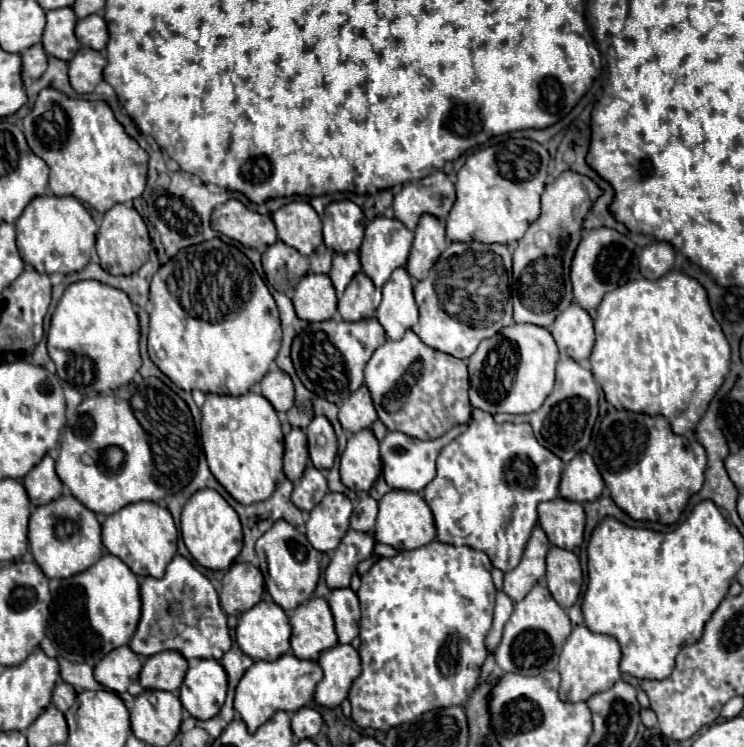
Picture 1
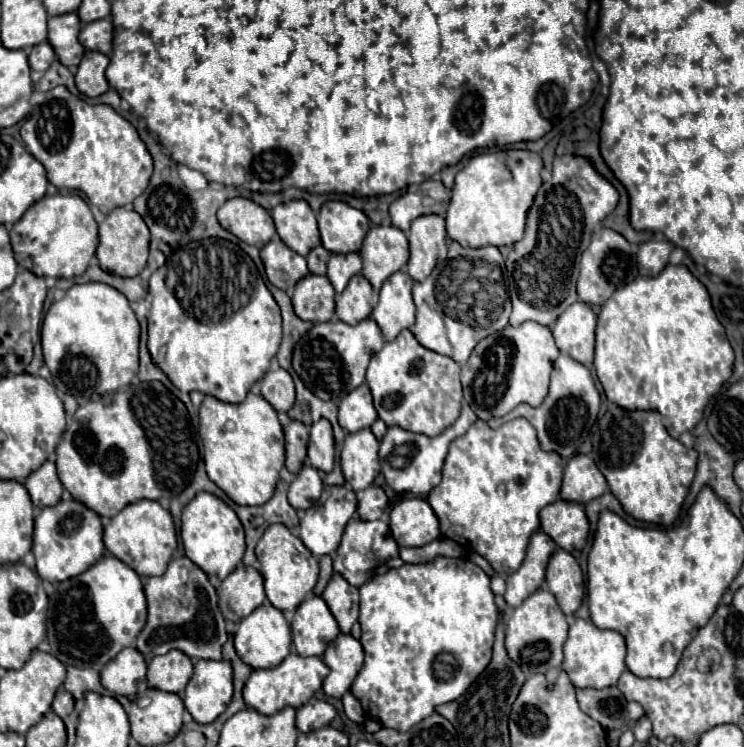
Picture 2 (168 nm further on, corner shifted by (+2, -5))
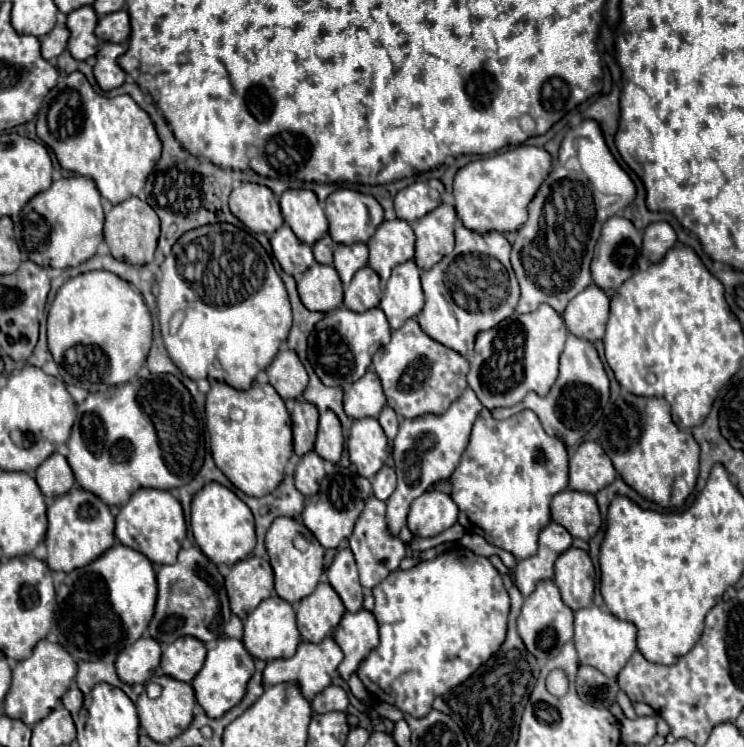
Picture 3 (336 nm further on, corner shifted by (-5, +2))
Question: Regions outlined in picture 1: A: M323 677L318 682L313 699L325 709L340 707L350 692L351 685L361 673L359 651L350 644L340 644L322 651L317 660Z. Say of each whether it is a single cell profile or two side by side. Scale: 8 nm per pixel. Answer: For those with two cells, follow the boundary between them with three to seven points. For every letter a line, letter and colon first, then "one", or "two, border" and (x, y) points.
A: one

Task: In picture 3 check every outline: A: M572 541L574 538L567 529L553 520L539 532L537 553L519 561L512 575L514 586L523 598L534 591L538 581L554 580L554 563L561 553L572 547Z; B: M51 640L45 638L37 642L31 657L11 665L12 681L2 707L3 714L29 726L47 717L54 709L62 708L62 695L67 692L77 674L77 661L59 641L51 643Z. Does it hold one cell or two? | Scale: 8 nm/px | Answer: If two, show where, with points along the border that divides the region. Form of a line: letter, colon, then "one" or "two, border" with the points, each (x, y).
A: one
B: one

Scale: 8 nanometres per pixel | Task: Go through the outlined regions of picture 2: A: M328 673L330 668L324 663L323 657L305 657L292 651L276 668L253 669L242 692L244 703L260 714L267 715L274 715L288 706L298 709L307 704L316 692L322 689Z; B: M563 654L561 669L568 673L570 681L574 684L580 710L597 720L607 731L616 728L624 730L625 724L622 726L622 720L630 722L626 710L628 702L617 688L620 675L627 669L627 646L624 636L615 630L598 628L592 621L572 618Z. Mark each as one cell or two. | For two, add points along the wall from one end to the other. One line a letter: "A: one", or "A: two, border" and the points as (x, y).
A: one
B: two, border (616, 685), (600, 688), (575, 688)

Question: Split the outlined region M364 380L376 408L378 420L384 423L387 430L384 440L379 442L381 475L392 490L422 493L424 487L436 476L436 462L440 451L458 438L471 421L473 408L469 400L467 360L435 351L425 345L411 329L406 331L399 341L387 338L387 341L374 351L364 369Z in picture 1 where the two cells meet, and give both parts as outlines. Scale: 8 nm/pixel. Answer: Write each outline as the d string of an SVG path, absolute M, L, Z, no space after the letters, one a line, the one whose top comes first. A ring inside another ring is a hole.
M412 329L406 331L399 341L387 338L387 341L374 351L364 369L364 380L376 408L378 420L384 423L387 432L398 431L421 441L429 441L442 437L452 427L471 421L473 408L469 400L467 360L435 351L425 345Z
M467 424L457 425L452 427L442 437L429 441L421 441L410 435L399 433L398 431L387 432L384 440L379 442L379 450L382 460L381 475L386 480L385 482L393 489L401 491L413 491L422 493L424 487L436 476L436 462L438 454L443 447L449 445L458 435L462 434L466 429Z

